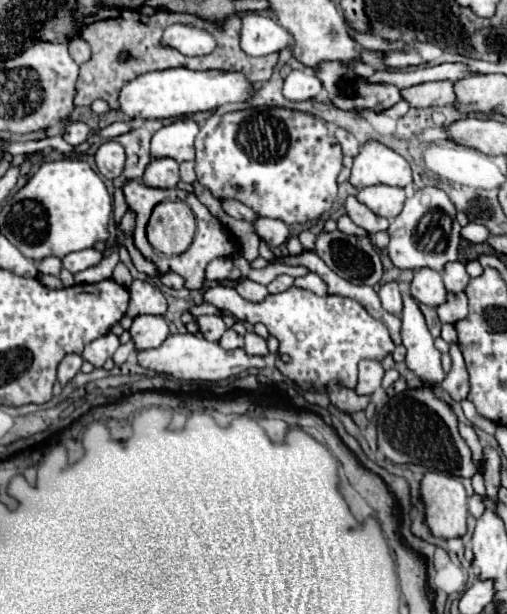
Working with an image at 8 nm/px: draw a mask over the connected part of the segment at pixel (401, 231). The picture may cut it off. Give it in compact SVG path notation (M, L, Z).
M422 188L410 196L402 212L390 222L388 228L390 244L388 256L398 268L432 268L442 272L448 262L458 260L460 246L460 224L456 222L456 208L450 202L448 194L440 188Z

